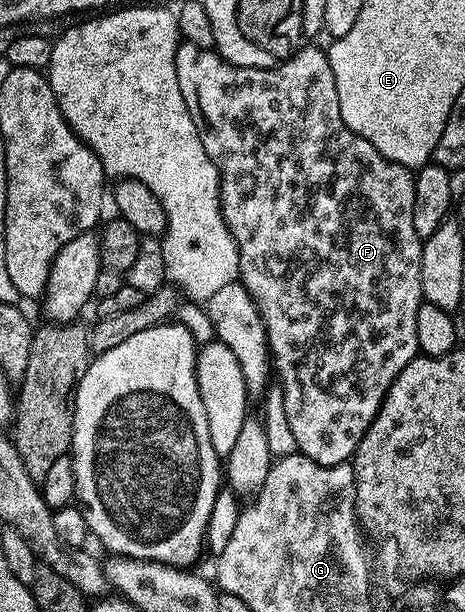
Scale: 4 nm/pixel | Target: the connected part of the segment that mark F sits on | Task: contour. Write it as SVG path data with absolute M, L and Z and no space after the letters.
M183 41L178 47L176 68L178 69L178 79L180 80L180 92L184 96L184 104L188 104L188 112L196 124L196 132L200 132L200 144L204 144L204 152L208 152L208 156L213 160L214 166L218 170L218 193L220 195L222 221L226 223L227 229L230 230L230 235L234 238L235 248L238 251L238 278L241 281L242 287L248 292L250 299L254 301L254 306L262 318L262 323L266 326L268 354L272 359L276 378L282 381L280 389L282 391L282 399L284 400L284 412L288 416L288 428L292 428L292 436L298 445L297 453L303 454L305 458L311 458L313 462L321 466L340 466L349 463L353 459L354 449L358 446L367 427L370 426L371 420L382 403L382 397L386 394L386 389L392 385L396 380L396 376L400 376L403 368L419 353L418 341L416 340L416 312L424 301L422 289L420 288L420 256L422 255L423 239L416 236L416 227L412 225L414 174L411 167L401 166L392 160L388 160L380 152L376 152L376 148L372 148L372 144L368 144L368 140L364 140L364 136L352 132L352 128L348 128L344 124L344 120L340 116L340 104L336 96L336 76L332 72L329 53L325 49L317 50L314 44L306 45L310 46L304 47L305 45L303 45L301 48L295 49L289 58L281 59L281 61L273 66L233 66L231 62L226 61L221 54L215 52L213 49L202 50L190 42Z

